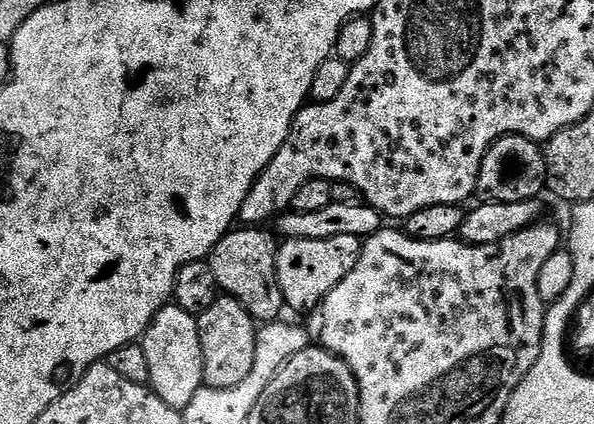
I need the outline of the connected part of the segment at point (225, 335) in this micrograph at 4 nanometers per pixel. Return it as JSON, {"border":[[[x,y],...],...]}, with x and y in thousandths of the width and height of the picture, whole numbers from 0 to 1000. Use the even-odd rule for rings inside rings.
{"border":[[[372,698],[359,708],[357,722],[343,741],[333,743],[333,755],[342,823],[343,903],[367,920],[392,915],[392,906],[412,896],[412,887],[419,887],[419,875],[426,868],[426,840],[433,830],[429,752],[419,745],[419,736],[412,736],[412,726],[406,726],[406,717],[399,717],[399,708]]]}

